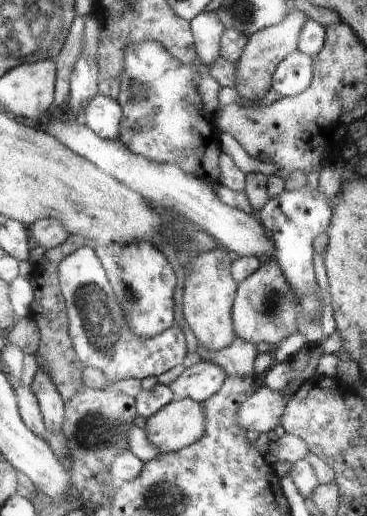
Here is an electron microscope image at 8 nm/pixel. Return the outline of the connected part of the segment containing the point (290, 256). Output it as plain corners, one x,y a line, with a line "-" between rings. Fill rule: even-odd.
305,185
299,190
284,190
280,195
267,201
267,204
256,213
260,223
266,230
267,236
271,238
275,246
275,260
283,274
287,277
289,284
293,286
299,304
301,304
301,318
299,318
299,332
291,336
273,349
273,360
275,363
290,361
297,356
303,348
314,347
325,339
320,323
320,300
319,286
317,284
314,266
312,262
314,250
313,240
315,236
326,233
330,228
331,210
327,208
327,202
322,192
318,189
311,190

